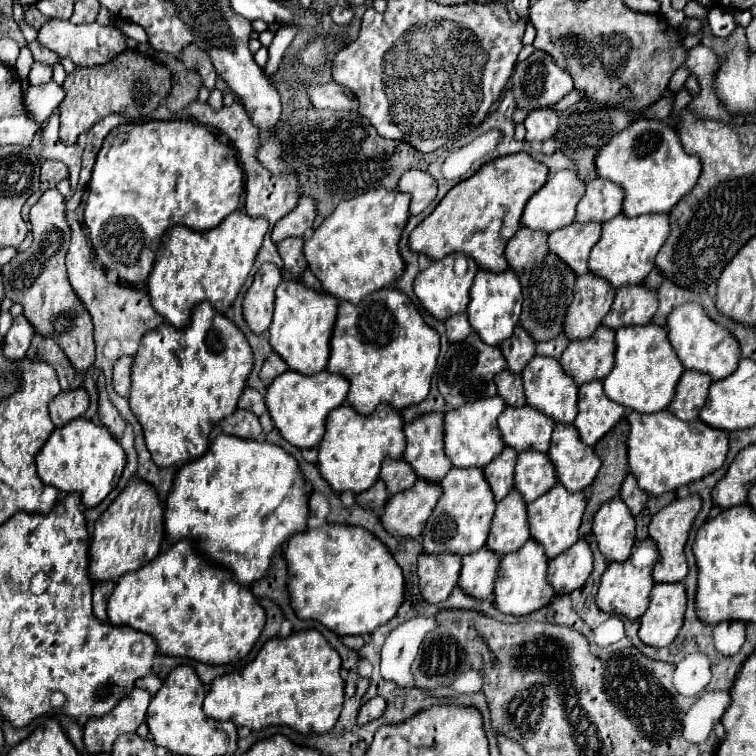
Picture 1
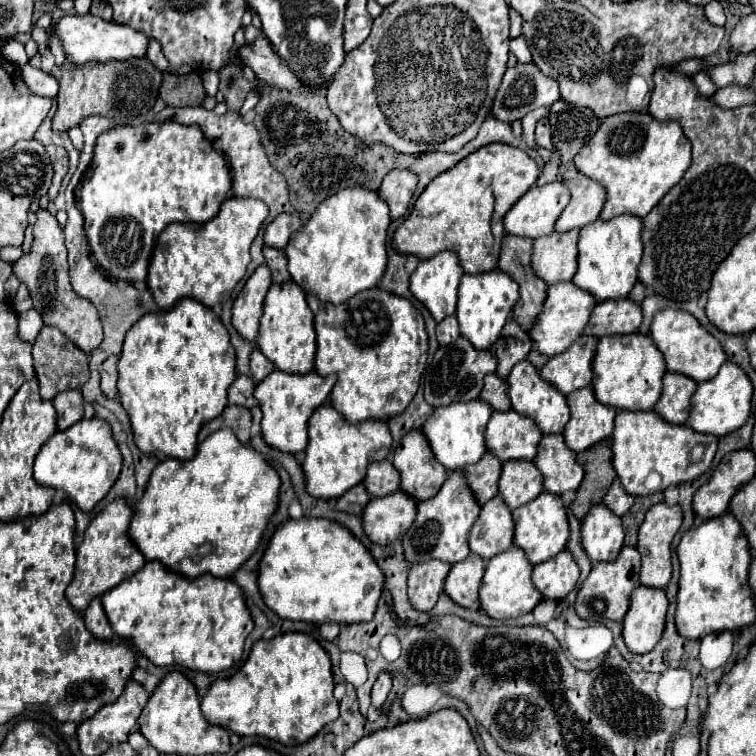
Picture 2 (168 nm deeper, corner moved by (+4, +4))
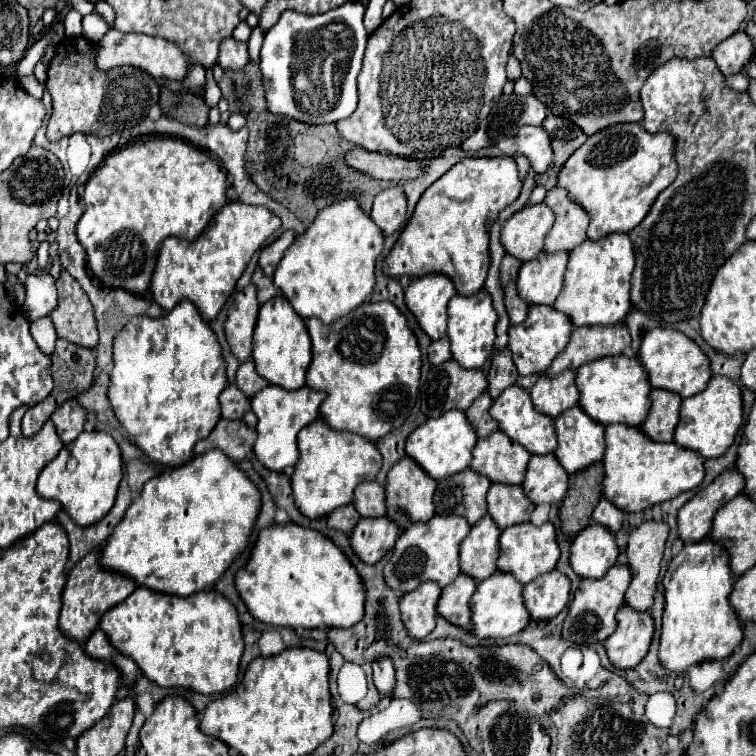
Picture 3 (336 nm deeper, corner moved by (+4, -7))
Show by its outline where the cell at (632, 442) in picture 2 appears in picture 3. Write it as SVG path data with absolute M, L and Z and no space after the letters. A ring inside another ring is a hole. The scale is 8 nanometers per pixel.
M611 424L605 428L601 494L623 512L641 512L677 494L697 488L705 476L703 456L677 446L675 442L653 442L639 428Z

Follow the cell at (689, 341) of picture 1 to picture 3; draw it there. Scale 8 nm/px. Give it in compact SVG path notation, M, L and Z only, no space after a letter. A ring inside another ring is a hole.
M667 328L649 330L641 342L637 360L643 364L653 388L671 390L679 394L681 398L695 396L711 380L711 368L709 368L707 356L701 352L701 348L693 340L689 340L685 334L677 330L667 330Z

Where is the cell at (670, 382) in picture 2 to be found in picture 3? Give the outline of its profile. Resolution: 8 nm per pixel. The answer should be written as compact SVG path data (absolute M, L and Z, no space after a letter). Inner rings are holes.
M653 390L651 392L651 408L641 424L641 432L651 440L673 440L675 426L679 422L681 398L669 390Z

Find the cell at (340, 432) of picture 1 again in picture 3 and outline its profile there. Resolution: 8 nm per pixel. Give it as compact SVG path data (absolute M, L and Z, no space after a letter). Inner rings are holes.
M315 420L299 432L299 460L291 474L291 490L297 508L307 518L323 518L335 508L349 504L359 482L375 480L381 468L381 454L373 442L351 432L329 428L323 420Z

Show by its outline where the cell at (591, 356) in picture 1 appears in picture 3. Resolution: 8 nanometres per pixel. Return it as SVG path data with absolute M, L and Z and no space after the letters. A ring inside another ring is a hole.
M565 370L555 378L539 376L539 380L529 390L529 396L537 412L557 418L561 412L573 408L579 402L579 392L575 388L575 372Z

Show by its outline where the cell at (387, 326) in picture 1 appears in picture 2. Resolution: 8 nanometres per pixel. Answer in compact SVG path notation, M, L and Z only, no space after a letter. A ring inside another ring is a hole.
M379 287L357 293L353 299L349 299L349 303L343 305L329 305L325 301L317 301L311 295L307 295L307 303L315 315L317 331L315 371L319 375L337 375L337 385L331 391L331 405L351 423L359 423L365 419L383 419L403 413L419 389L419 379L425 369L429 351L425 323L413 303L405 297L381 291Z

